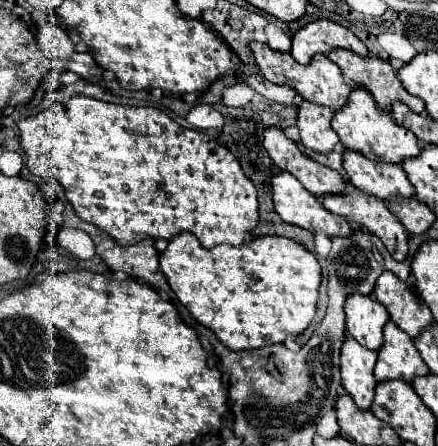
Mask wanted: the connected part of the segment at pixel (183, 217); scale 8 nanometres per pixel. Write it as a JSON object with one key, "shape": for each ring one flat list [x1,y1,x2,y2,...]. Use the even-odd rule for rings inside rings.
{"shape":[[73,96,67,102,57,102,51,108,47,108,45,112,19,120,17,122,19,128,19,140,21,140,21,150,27,156,27,168,31,174,41,176,41,178,55,178,65,194,67,200,71,202,71,206,75,208,75,214,89,222,95,224,97,228,101,228,105,234,109,234,109,238,113,238,117,244,121,246,133,246,139,244,145,238,163,238,163,240,173,240,177,234,181,232,191,232,199,238,203,248,213,248,219,244,231,244,231,246,239,246,245,242,245,236,249,232,255,230,257,222,259,222,259,204,257,204,257,190,253,186,253,182,243,174,237,158,223,146,219,146,217,140,213,140,211,136,207,136,205,132,197,132,197,130,189,130,189,128,181,128,175,120,171,120,165,112,157,110,157,108,133,108,133,106,121,106,121,104,109,104,109,102,101,102,95,98,87,98,87,96]]}

